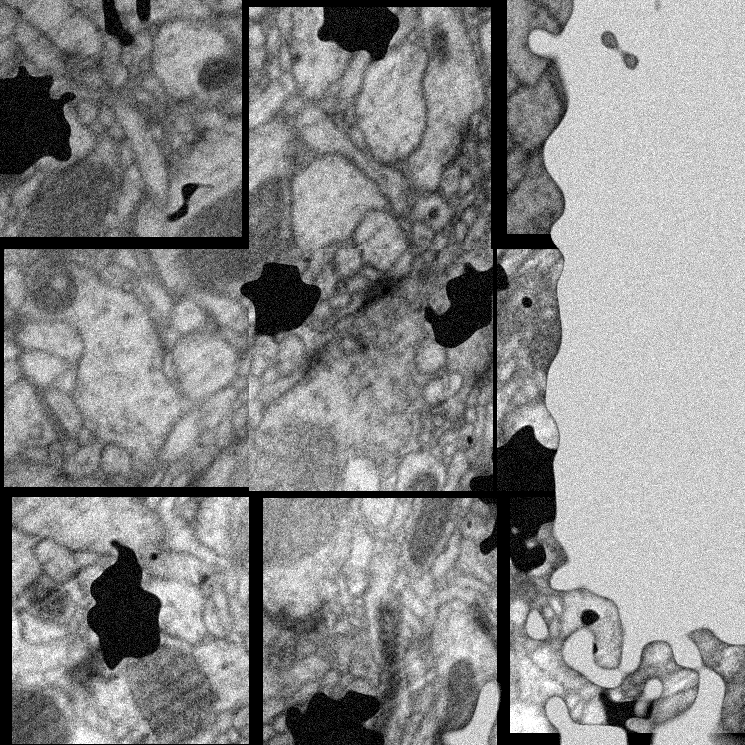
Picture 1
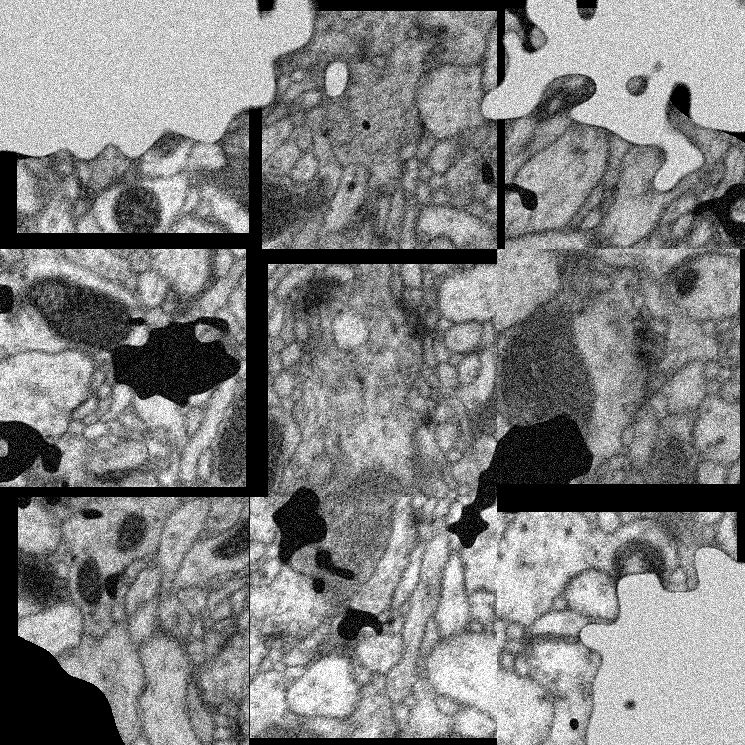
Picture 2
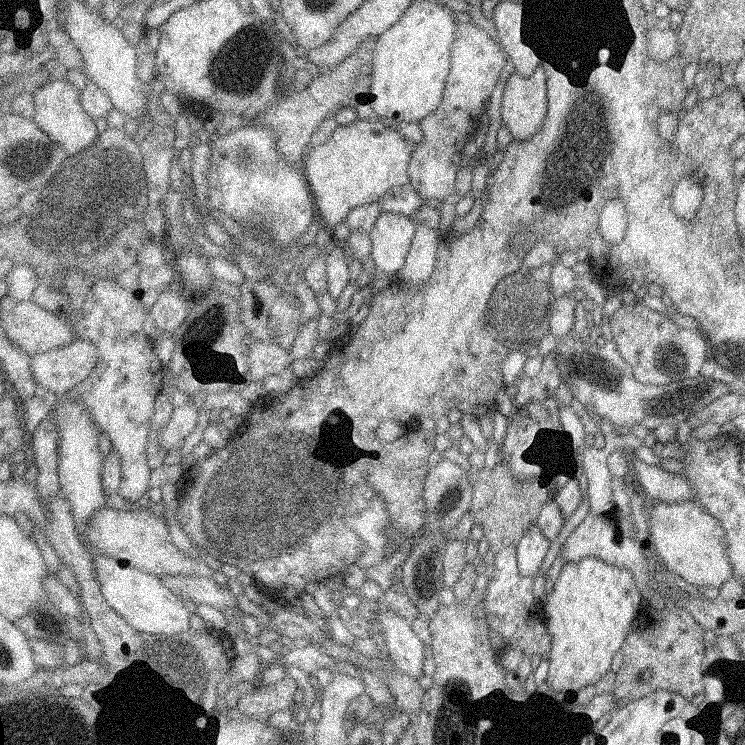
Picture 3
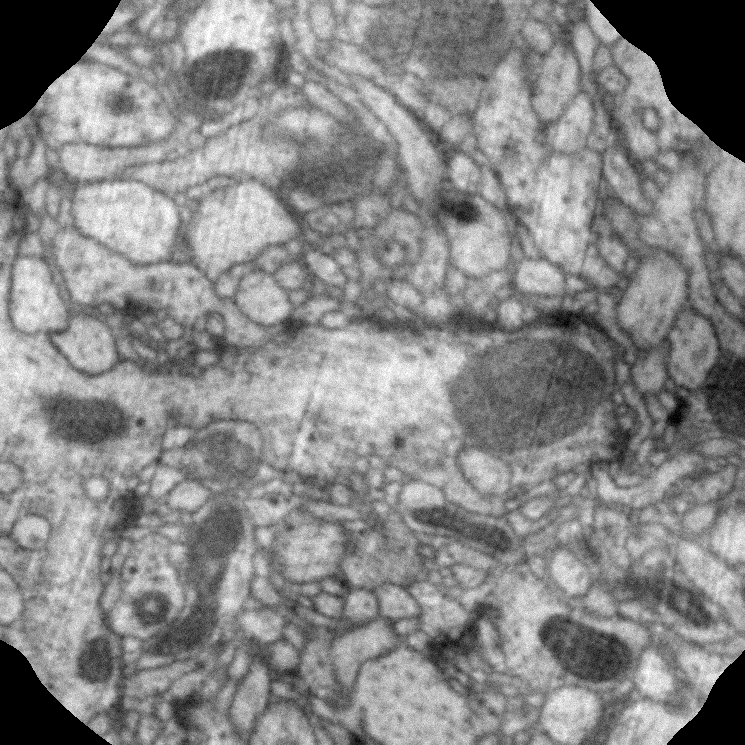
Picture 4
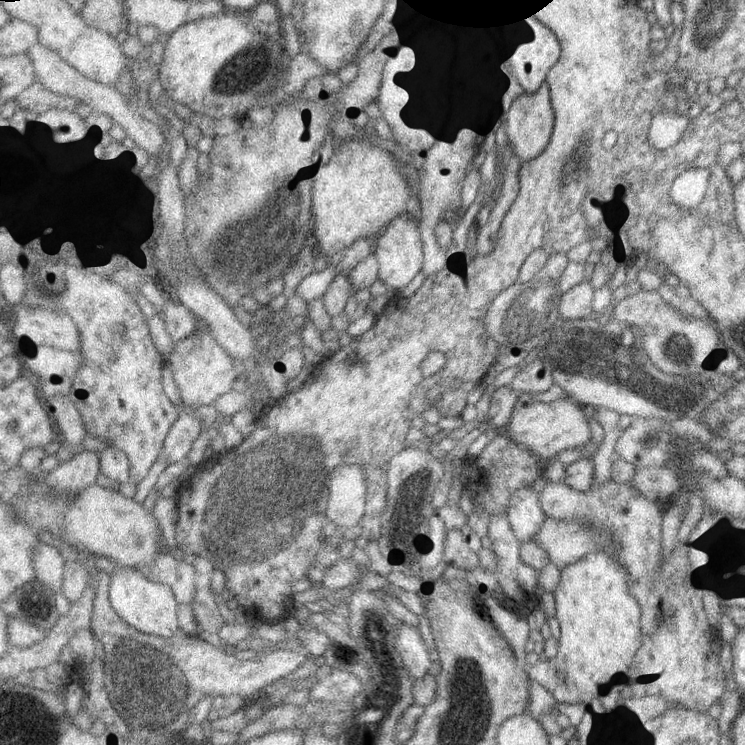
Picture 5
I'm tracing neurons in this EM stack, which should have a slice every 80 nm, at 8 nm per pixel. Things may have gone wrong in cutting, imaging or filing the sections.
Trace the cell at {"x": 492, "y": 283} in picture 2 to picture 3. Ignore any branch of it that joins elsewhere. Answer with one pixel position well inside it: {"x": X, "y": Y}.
{"x": 392, "y": 239}

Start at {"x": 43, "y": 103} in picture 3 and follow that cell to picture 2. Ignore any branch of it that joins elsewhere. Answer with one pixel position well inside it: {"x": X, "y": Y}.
{"x": 725, "y": 431}

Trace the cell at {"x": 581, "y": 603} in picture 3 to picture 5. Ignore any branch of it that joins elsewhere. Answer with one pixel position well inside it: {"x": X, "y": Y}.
{"x": 599, "y": 628}

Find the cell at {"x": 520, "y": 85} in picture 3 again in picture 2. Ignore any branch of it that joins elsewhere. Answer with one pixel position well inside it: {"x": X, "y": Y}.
{"x": 448, "y": 98}

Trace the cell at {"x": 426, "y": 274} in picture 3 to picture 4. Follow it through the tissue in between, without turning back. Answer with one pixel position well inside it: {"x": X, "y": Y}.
{"x": 93, "y": 276}

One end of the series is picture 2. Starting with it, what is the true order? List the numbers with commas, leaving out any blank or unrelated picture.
2, 1, 5, 4, 3

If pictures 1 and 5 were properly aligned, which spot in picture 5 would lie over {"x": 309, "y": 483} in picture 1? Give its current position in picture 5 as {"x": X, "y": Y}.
{"x": 290, "y": 494}

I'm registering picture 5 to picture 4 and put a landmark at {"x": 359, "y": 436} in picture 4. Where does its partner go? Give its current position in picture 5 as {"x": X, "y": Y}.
{"x": 415, "y": 394}

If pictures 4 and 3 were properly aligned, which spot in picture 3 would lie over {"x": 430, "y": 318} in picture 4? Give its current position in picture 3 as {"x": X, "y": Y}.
{"x": 288, "y": 382}

